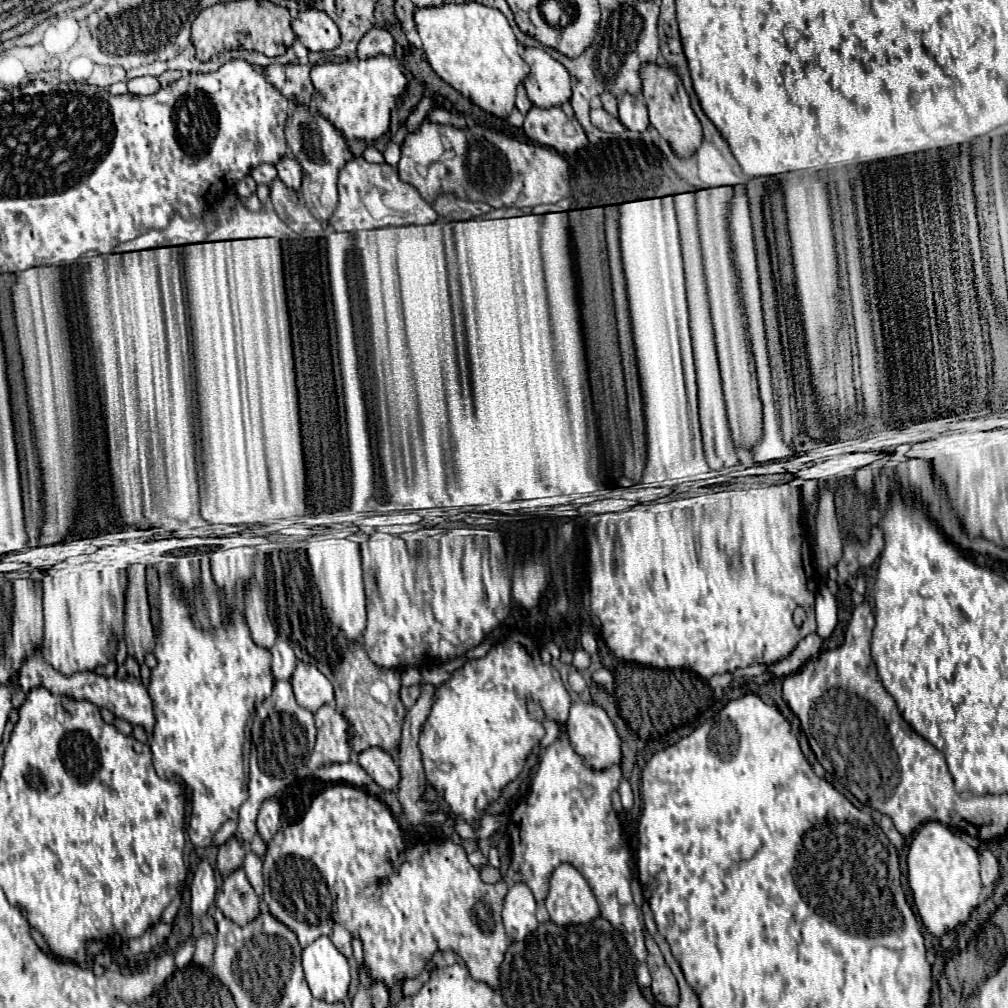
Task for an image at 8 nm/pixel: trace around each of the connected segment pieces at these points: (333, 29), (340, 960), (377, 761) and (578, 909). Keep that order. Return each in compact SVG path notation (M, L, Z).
M300 11L292 21L292 29L308 51L330 51L340 45L340 31L324 11Z
M318 937L302 953L304 975L316 999L336 1003L346 999L350 985L350 965L328 937Z
M368 749L358 755L358 763L366 769L366 773L386 791L398 793L398 783L400 783L400 769L388 757L388 753L380 749Z
M560 865L554 869L546 909L550 919L558 925L576 925L600 915L600 907L588 881L572 865Z

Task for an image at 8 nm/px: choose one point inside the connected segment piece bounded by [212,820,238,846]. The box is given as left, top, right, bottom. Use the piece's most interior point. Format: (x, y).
(229, 828)

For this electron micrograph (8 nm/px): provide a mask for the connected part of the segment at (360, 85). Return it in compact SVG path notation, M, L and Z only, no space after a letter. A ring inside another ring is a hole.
M382 53L368 59L314 65L310 79L316 89L318 111L332 121L346 139L362 141L376 141L388 131L390 115L396 109L396 99L408 85L402 67L390 55Z

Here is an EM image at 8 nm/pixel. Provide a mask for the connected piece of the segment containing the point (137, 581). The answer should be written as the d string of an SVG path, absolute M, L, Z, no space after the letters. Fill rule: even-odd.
M132 565L128 569L128 593L126 593L126 625L124 637L128 653L142 663L144 655L152 651L154 629L150 621L150 603L146 591L146 567Z

